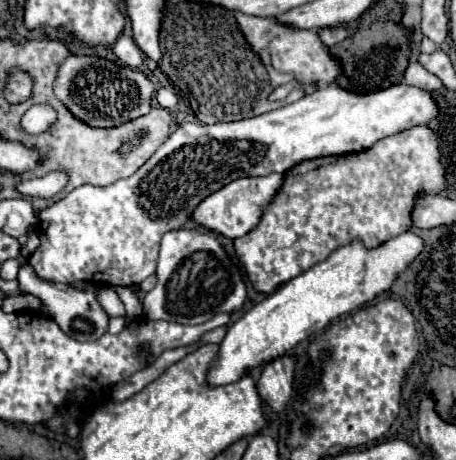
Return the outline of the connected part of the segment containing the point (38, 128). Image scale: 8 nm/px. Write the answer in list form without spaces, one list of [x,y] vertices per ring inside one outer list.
[[[43,103],[43,105],[33,105],[25,111],[25,115],[21,117],[21,127],[25,133],[45,133],[53,123],[57,121],[57,113],[51,105]]]

